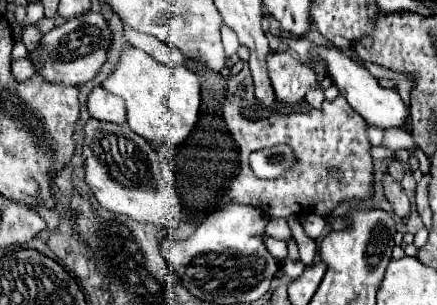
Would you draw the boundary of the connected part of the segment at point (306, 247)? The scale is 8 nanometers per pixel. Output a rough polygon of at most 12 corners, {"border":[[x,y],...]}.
{"border":[[293,215],[289,227],[299,243],[299,259],[309,267],[317,253],[317,241],[305,235]]}

